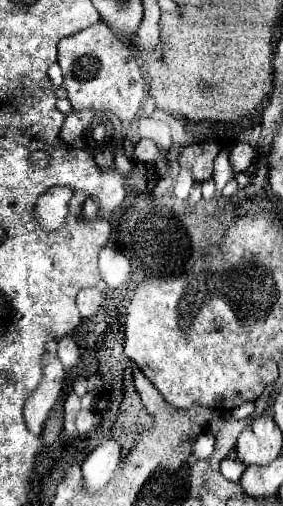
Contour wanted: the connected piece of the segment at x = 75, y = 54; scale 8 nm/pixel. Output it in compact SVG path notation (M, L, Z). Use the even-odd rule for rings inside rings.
M99 21L71 37L61 39L57 49L59 49L57 63L63 69L63 87L75 111L81 109L111 111L123 123L131 123L137 117L145 97L145 79L141 77L139 63L131 49L121 39L117 39L105 23ZM123 89L131 89L131 99L121 97Z

